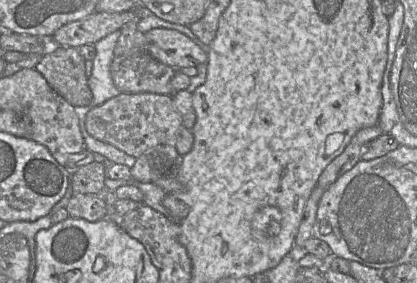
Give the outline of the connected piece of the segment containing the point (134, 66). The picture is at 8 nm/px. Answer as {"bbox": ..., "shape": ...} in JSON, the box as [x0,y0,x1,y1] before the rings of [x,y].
{"bbox":[110,17,176,96],"shape":[[[139,17],[125,23],[114,49],[114,57],[110,66],[112,80],[121,93],[155,93],[173,96],[171,79],[176,70],[163,64],[150,55],[146,49],[144,33],[137,29]]]}

